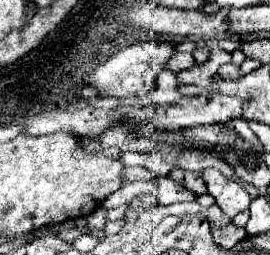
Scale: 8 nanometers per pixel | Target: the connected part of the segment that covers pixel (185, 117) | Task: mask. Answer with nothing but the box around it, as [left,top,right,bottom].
[142,85,244,129]

